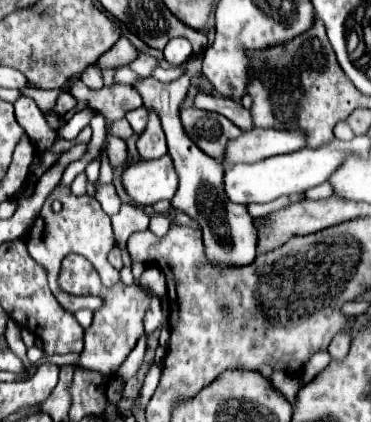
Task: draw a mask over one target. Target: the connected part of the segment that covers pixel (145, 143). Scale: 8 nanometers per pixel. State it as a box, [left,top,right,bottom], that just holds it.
[138,111,166,161]

